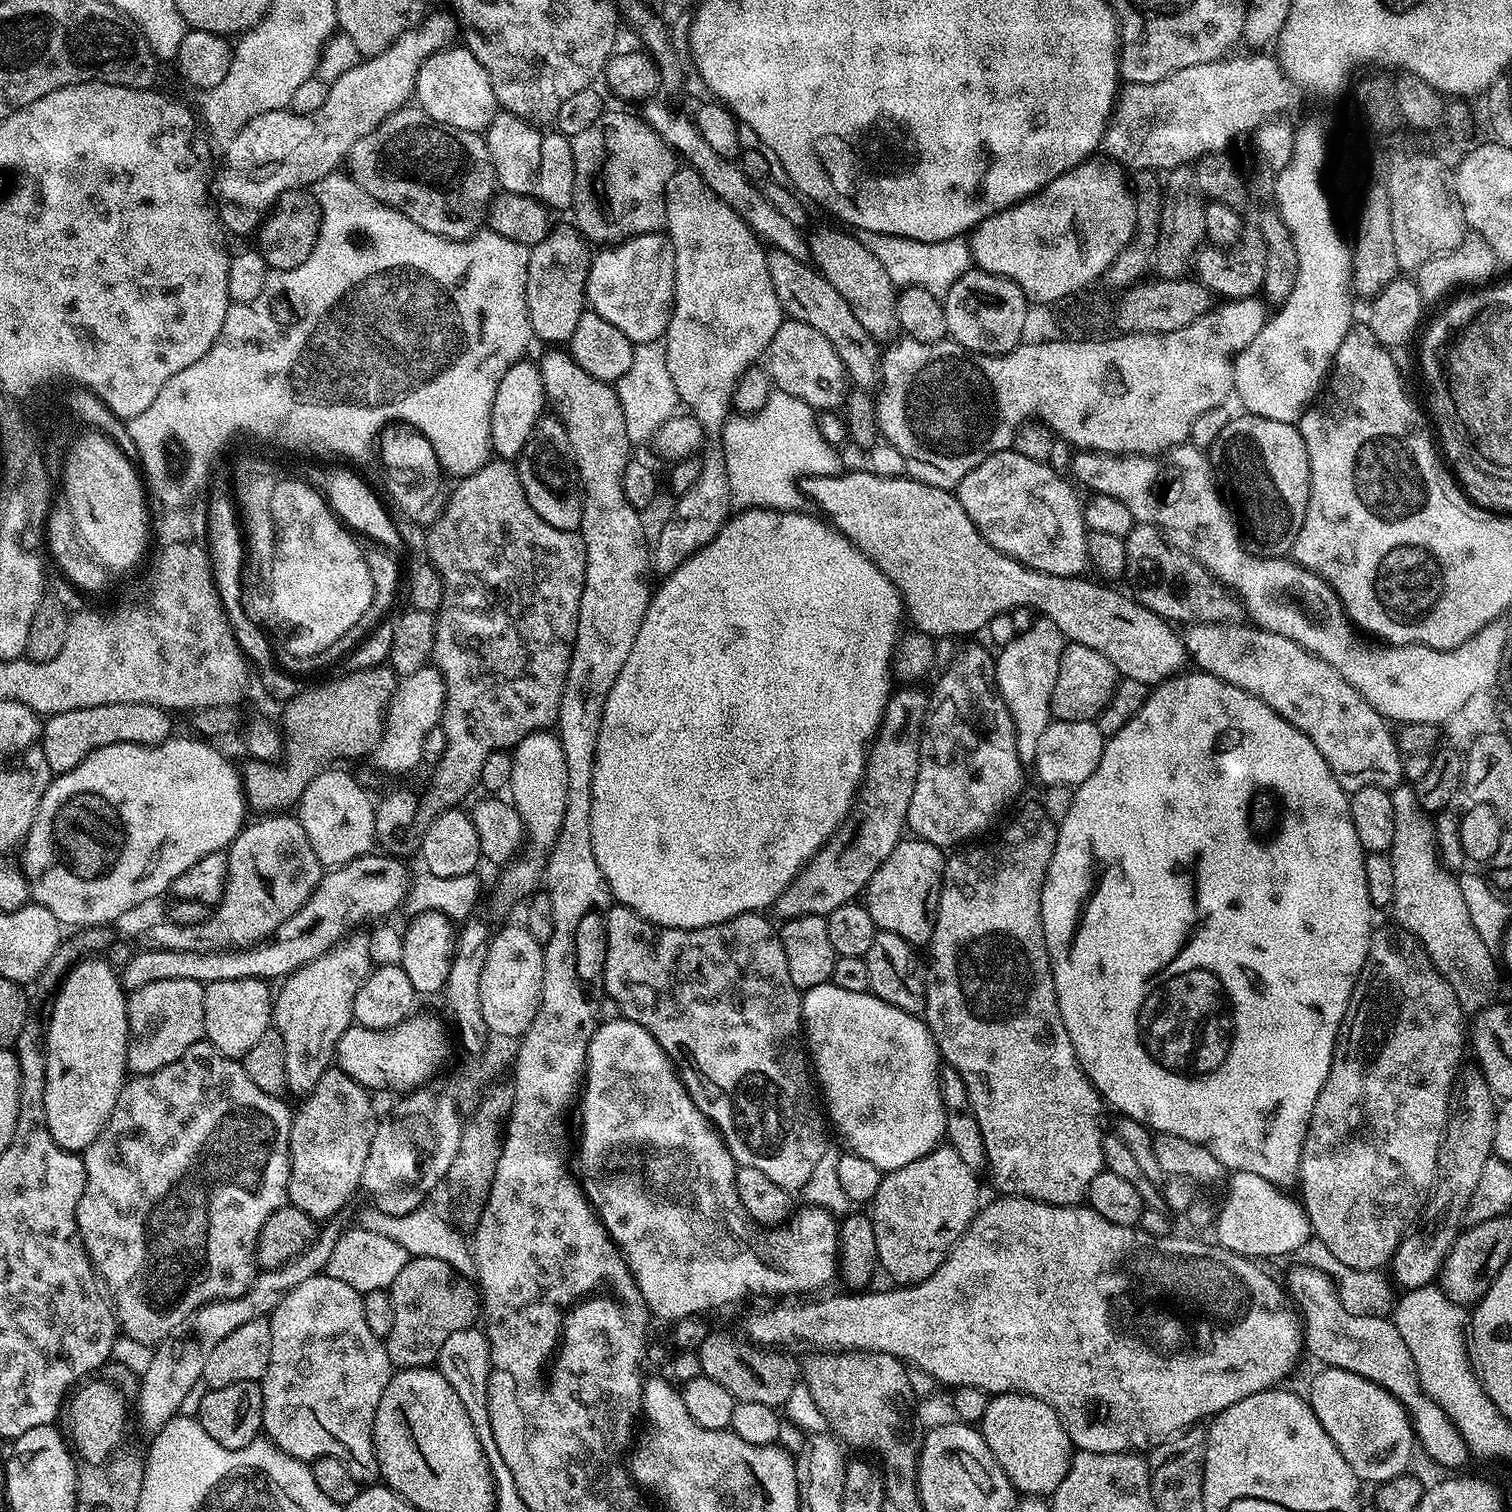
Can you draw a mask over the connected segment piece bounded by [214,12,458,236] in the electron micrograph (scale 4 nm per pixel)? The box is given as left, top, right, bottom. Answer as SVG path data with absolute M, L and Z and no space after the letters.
M440 12L437 16L431 16L401 34L382 54L361 59L360 63L346 70L346 74L331 81L326 102L322 102L322 110L309 116L299 116L290 110L262 113L242 126L242 130L223 149L224 161L220 169L218 164L214 172L214 196L218 201L220 223L231 235L232 232L236 236L248 236L251 232L253 235L263 224L264 217L275 208L277 200L281 200L288 192L308 190L319 185L322 178L345 163L346 157L363 136L370 134L387 116L413 99L416 75L424 59L433 56L441 48L449 47L455 41L452 39L458 36L458 24L451 15L448 17Z

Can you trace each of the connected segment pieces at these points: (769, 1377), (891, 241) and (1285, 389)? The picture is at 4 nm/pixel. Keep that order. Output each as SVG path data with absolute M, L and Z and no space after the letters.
M716 1330L709 1331L708 1336L701 1342L698 1349L698 1356L700 1356L699 1371L703 1375L710 1377L714 1382L718 1382L718 1386L726 1389L738 1402L741 1400L762 1402L762 1406L770 1406L775 1409L787 1405L790 1394L795 1390L798 1383L797 1365L795 1368L786 1357L774 1353L777 1351L769 1350L764 1346L757 1346L739 1335L737 1336L727 1336L726 1333L716 1332Z
M870 232L862 241L871 254L882 262L883 269L901 289L921 288L942 298L951 292L954 282L958 282L958 278L962 278L962 274L966 274L969 268L973 267L972 250L969 241L964 238L931 244L905 236L880 236L876 232Z
M1296 278L1290 298L1286 298L1286 302L1269 315L1262 330L1258 330L1254 342L1247 344L1235 357L1232 383L1235 395L1240 395L1244 403L1245 413L1287 424L1299 421L1309 405L1321 395L1322 385L1329 375L1338 346L1342 346L1342 338L1346 338L1348 329L1353 327L1352 300L1354 296L1350 290L1322 290L1318 278Z

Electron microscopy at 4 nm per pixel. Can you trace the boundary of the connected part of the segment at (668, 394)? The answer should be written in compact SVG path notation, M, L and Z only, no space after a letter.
M663 343L635 345L626 374L622 374L622 378L615 381L614 387L622 406L629 441L636 442L643 436L644 439L650 438L656 432L657 423L667 420L670 414L677 411L678 397L674 382L670 382L670 370L666 370Z

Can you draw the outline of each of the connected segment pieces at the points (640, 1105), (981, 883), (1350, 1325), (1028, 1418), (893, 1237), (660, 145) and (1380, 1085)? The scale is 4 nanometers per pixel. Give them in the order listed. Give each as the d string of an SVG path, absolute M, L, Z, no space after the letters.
M623 1018L605 1019L603 1023L597 1027L596 1032L590 1038L588 1043L588 1058L584 1061L584 1075L582 1077L582 1091L579 1093L578 1102L580 1098L580 1176L582 1181L582 1187L592 1202L593 1208L596 1209L597 1216L600 1217L600 1221L604 1223L604 1229L608 1231L608 1236L616 1244L616 1247L620 1249L624 1263L628 1265L629 1270L632 1272L632 1277L636 1280L638 1290L642 1294L642 1298L648 1303L648 1311L653 1317L661 1316L664 1320L672 1320L671 1322L679 1322L685 1318L695 1317L697 1314L704 1314L707 1308L720 1308L723 1304L732 1304L735 1300L740 1300L744 1295L752 1296L780 1296L782 1294L788 1294L790 1292L816 1292L819 1288L824 1288L833 1279L834 1281L838 1276L838 1253L840 1250L840 1229L838 1227L837 1217L833 1216L831 1212L825 1210L825 1208L812 1208L810 1214L812 1214L812 1236L796 1236L792 1240L792 1244L768 1244L768 1236L763 1227L757 1224L755 1220L749 1216L748 1211L743 1208L742 1202L739 1201L738 1190L735 1188L735 1176L738 1169L735 1158L730 1154L730 1150L724 1144L724 1140L720 1137L719 1132L716 1131L716 1127L709 1122L707 1118L702 1114L702 1110L698 1110L698 1106L694 1106L694 1102L690 1098L690 1094L684 1088L683 1082L680 1080L680 1074L676 1070L676 1065L668 1059L668 1056L660 1046L658 1042L648 1033L642 1026L635 1024L633 1020L625 1020Z
M1043 807L1024 808L1008 825L1004 828L1004 833L997 840L992 840L989 844L980 844L977 848L965 847L963 850L956 850L947 857L944 866L944 881L940 887L940 901L938 902L938 910L936 911L936 921L934 922L934 930L932 931L932 940L926 946L926 975L928 977L928 985L926 986L926 1006L922 1013L922 1019L928 1025L928 1029L932 1032L932 1037L936 1039L936 1046L940 1050L943 1063L949 1068L958 1070L958 1074L962 1074L962 1082L966 1082L966 1090L968 1091L968 1104L974 1110L974 1114L978 1118L978 1126L982 1130L982 1138L986 1142L986 1154L988 1162L986 1165L987 1171L992 1171L992 1180L996 1183L997 1193L1006 1196L1025 1196L1027 1200L1041 1200L1044 1204L1080 1204L1087 1197L1088 1187L1099 1172L1105 1171L1104 1155L1102 1154L1102 1142L1105 1138L1105 1133L1100 1132L1100 1104L1102 1105L1102 1097L1096 1091L1096 1087L1089 1080L1083 1068L1080 1067L1080 1059L1076 1057L1074 1046L1070 1042L1070 1034L1066 1034L1066 1022L1062 1022L1062 1014L1058 1010L1058 994L1054 990L1054 974L1052 973L1052 963L1050 962L1050 954L1046 946L1046 934L1042 930L1042 902L1040 901L1040 892L1044 888L1044 879L1048 873L1050 866L1050 858L1054 854L1054 846L1056 845L1056 829L1057 821L1049 818L1044 813Z
M1298 1262L1298 1264L1294 1265L1293 1268L1289 1270L1288 1276L1288 1284L1286 1283L1287 1291L1290 1293L1291 1299L1295 1301L1295 1303L1298 1305L1298 1308L1298 1303L1300 1303L1301 1309L1299 1308L1299 1311L1302 1313L1302 1342L1303 1345L1306 1347L1307 1355L1309 1352L1309 1354L1312 1355L1314 1359L1321 1360L1321 1365L1327 1366L1329 1368L1341 1368L1342 1370L1348 1370L1353 1374L1361 1375L1362 1378L1369 1379L1370 1382L1377 1383L1378 1386L1383 1388L1383 1390L1389 1391L1390 1394L1392 1394L1394 1398L1396 1398L1398 1402L1400 1402L1405 1408L1405 1410L1408 1412L1408 1417L1411 1420L1412 1424L1412 1431L1415 1433L1415 1443L1419 1445L1420 1448L1421 1446L1424 1447L1425 1454L1428 1455L1434 1463L1441 1464L1441 1466L1444 1468L1458 1468L1454 1470L1463 1469L1460 1467L1462 1467L1463 1464L1466 1463L1468 1459L1470 1459L1468 1443L1466 1443L1466 1441L1462 1439L1462 1437L1460 1436L1460 1432L1457 1431L1454 1424L1450 1422L1448 1416L1445 1414L1442 1408L1438 1406L1436 1402L1431 1400L1428 1395L1425 1394L1424 1388L1423 1386L1421 1386L1420 1379L1418 1378L1418 1366L1414 1366L1414 1357L1410 1355L1410 1346L1406 1346L1406 1342L1404 1341L1404 1339L1402 1339L1402 1334L1398 1334L1395 1323L1393 1323L1391 1319L1383 1320L1386 1318L1380 1314L1355 1316L1352 1313L1348 1313L1346 1307L1343 1305L1341 1293L1339 1291L1336 1293L1336 1288L1334 1286L1336 1284L1334 1283L1333 1277L1320 1269L1312 1268L1311 1265L1309 1265L1308 1263Z
M1023 1392L993 1395L978 1427L990 1446L998 1466L1010 1478L1013 1488L1025 1497L1051 1497L1072 1464L1074 1445L1059 1414L1045 1400L1025 1396Z
M941 1146L935 1148L930 1154L926 1154L922 1158L918 1158L918 1162L910 1162L910 1166L902 1166L898 1170L887 1173L881 1179L878 1186L878 1194L870 1202L870 1215L872 1225L874 1226L874 1234L876 1235L876 1258L881 1269L884 1268L893 1276L895 1283L900 1286L909 1284L920 1284L926 1278L930 1278L930 1274L934 1274L934 1270L938 1270L938 1266L942 1266L942 1262L948 1257L952 1247L964 1236L968 1228L971 1227L972 1221L976 1219L981 1207L980 1200L980 1184L976 1181L977 1173L970 1166L966 1166L966 1162L962 1162L959 1156L951 1146Z
M606 110L582 134L571 137L574 150L575 227L596 246L615 246L642 234L659 232L667 225L668 184L678 171L678 156L672 147L643 119L628 112Z
M1395 931L1384 932L1381 936L1380 933L1373 935L1368 961L1365 962L1360 977L1356 979L1348 1009L1344 1020L1340 1023L1340 1032L1336 1035L1336 1049L1332 1055L1330 1074L1318 1094L1318 1102L1314 1102L1300 1159L1299 1195L1302 1197L1304 1212L1312 1224L1315 1239L1324 1242L1330 1248L1330 1253L1346 1267L1352 1267L1358 1272L1375 1273L1382 1269L1380 1267L1383 1264L1385 1267L1396 1253L1397 1246L1412 1231L1419 1221L1421 1212L1424 1211L1428 1193L1432 1191L1432 1184L1436 1180L1436 1160L1440 1156L1440 1142L1448 1126L1448 1114L1458 1083L1458 1073L1462 1068L1460 1059L1464 1056L1464 1048L1466 1052L1466 1020L1464 1024L1464 1012L1460 1009L1460 1000L1456 997L1455 990L1448 985L1448 980L1440 973L1443 971L1439 967L1431 966L1432 968L1424 969L1424 964L1420 961L1422 945L1412 933Z

